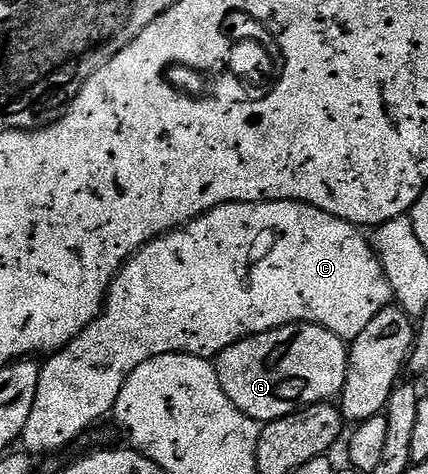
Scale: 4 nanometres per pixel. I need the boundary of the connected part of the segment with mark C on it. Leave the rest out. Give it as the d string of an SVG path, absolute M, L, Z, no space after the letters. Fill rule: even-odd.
M231 202L214 208L209 214L201 214L199 218L195 218L193 222L180 227L179 230L171 230L169 234L147 242L116 273L116 279L110 284L108 297L104 299L104 309L100 311L99 316L75 340L56 351L41 365L38 396L34 396L34 409L30 411L30 420L26 420L22 439L22 446L28 449L25 451L32 456L52 454L55 450L64 450L71 442L78 441L99 418L104 418L107 414L109 417L115 411L118 392L122 392L122 384L130 376L130 372L134 372L138 364L146 364L146 360L154 356L193 354L199 358L212 360L217 354L230 348L230 344L238 344L238 340L277 330L279 326L293 326L295 322L309 322L321 326L334 332L334 336L345 340L357 338L362 328L366 328L366 324L370 324L370 320L374 320L378 312L385 310L394 298L390 280L382 268L380 257L376 255L366 234L364 238L364 234L365 231L361 227L350 224L338 216L330 216L330 212L322 212L308 202Z

